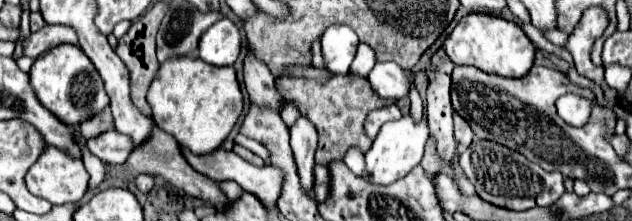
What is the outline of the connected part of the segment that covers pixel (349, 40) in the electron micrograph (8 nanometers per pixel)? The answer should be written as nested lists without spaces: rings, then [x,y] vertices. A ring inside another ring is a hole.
[[[332,24],[322,34],[322,56],[326,70],[332,74],[348,74],[358,46],[356,32],[346,24]]]

